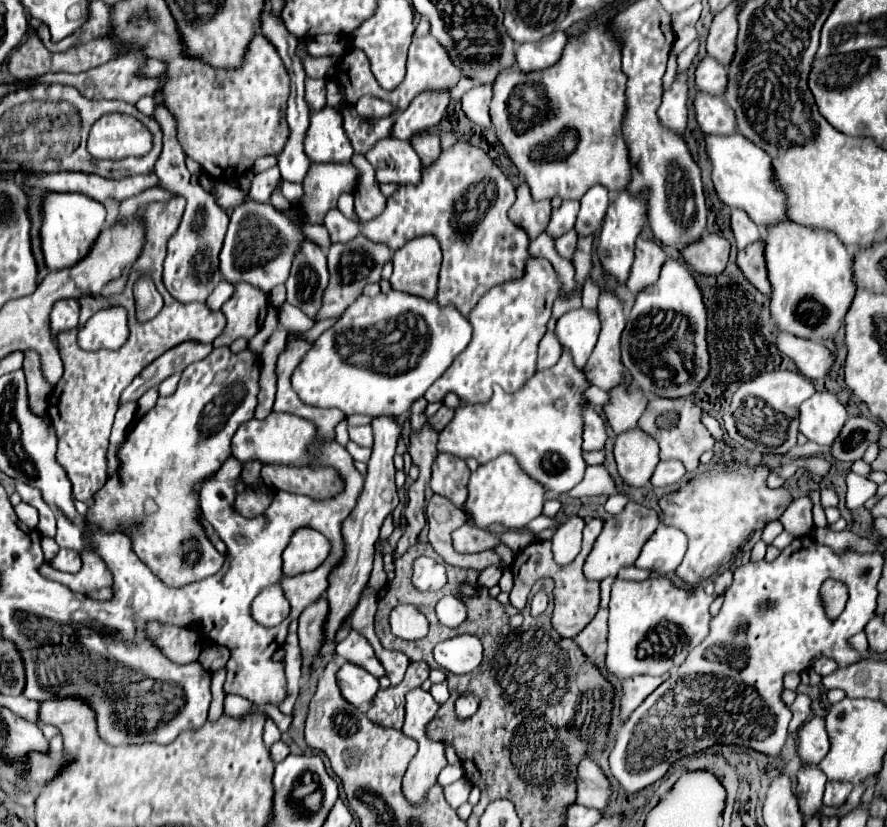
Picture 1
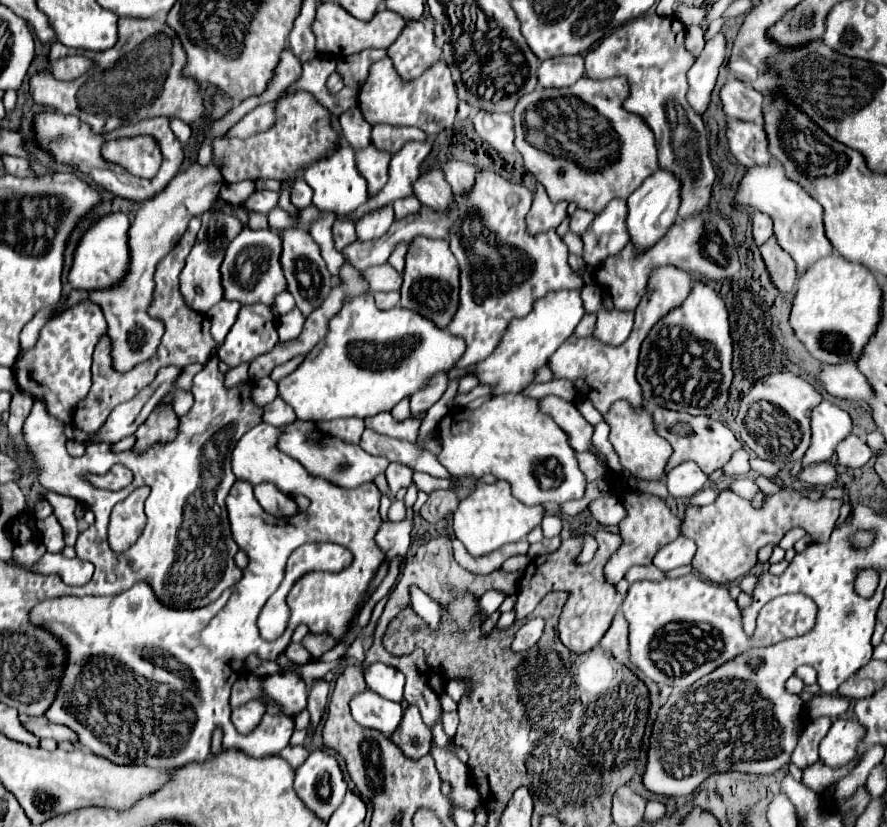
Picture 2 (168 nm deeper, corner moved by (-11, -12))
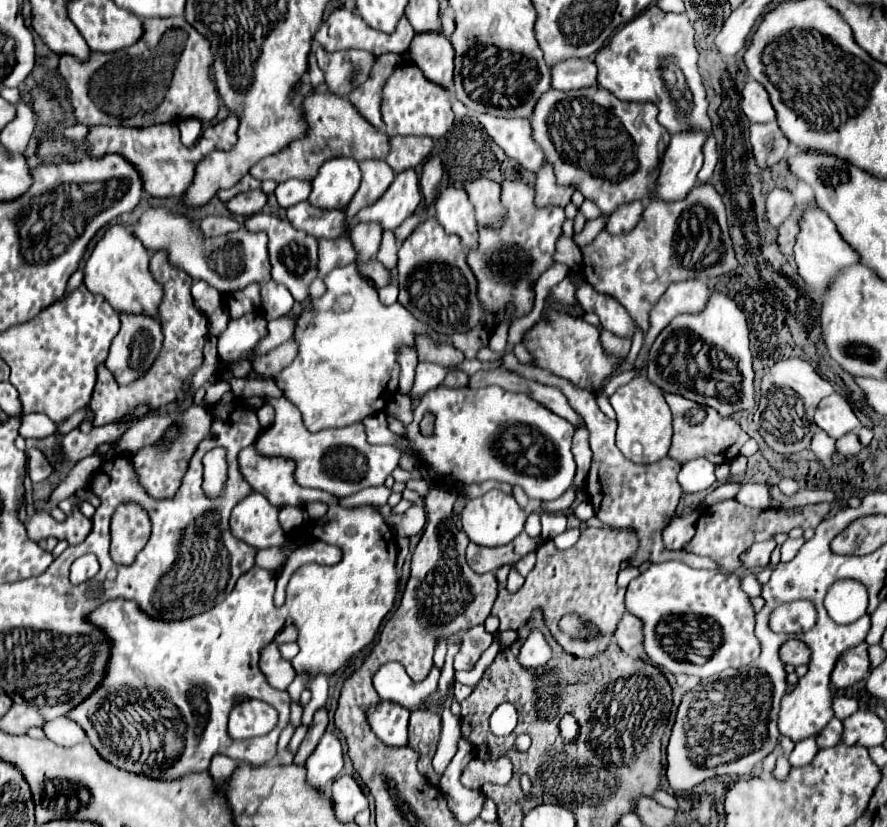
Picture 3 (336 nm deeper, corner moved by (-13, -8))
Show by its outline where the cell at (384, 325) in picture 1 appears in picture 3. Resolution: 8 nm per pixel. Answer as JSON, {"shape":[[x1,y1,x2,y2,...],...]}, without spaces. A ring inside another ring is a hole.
{"shape":[[355,264,333,270,325,278,325,294,321,298,311,300,301,314,295,318,295,332,293,340,299,346,297,358,275,378,279,390,287,400,291,400,303,414,303,420,311,432,323,428,339,428,349,426,353,422,361,422,367,414,375,410,383,410,385,404,397,392,397,378,399,378,399,364,397,364,397,348,403,344,413,346,415,334,429,332,435,340,439,334,429,326,423,326,409,310,405,310,399,302,385,306,379,302,377,290,369,286,367,278,363,278]]}

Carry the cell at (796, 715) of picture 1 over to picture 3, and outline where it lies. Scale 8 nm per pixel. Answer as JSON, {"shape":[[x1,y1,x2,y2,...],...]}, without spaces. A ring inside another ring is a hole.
{"shape":[[833,718,817,736,817,746,827,748,827,746,837,746,841,744,841,734,843,734,843,722]]}

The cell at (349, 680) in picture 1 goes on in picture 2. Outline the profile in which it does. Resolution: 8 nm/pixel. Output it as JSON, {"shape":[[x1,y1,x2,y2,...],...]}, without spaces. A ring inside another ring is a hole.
{"shape":[[367,688,351,700,351,714,361,726,375,728,381,730,385,736,391,736,401,722,403,708,401,704,381,698,377,692]]}

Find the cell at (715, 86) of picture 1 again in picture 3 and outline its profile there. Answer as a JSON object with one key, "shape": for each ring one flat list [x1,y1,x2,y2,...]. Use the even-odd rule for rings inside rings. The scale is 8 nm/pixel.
{"shape":[[753,78,747,80,747,86,743,88,743,112,745,116,755,124,765,124,775,120,775,110,769,102,767,90]]}

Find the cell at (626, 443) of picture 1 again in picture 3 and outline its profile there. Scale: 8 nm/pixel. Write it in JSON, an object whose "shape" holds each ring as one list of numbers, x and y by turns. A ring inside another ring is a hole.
{"shape":[[635,376,629,384,619,386,611,396,611,404,617,412,617,448,625,458,637,464,651,464,667,456,671,446,671,410,663,398,663,390,647,376]]}

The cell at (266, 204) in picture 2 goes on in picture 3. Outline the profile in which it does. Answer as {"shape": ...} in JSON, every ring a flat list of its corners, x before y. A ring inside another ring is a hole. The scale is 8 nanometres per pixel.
{"shape":[[249,190,227,200,225,208,235,216,251,216,259,212,265,204,267,204,267,194,263,194,263,190]]}

